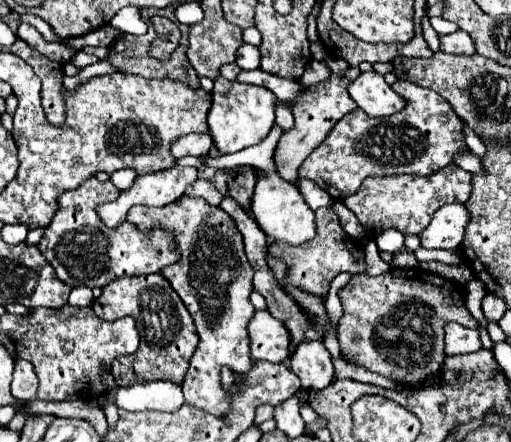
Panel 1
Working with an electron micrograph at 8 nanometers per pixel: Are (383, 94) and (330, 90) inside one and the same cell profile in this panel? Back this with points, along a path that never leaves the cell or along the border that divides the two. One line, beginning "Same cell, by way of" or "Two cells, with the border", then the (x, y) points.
Two cells, with the border (358, 108), (357, 104), (351, 98), (349, 87), (351, 86), (352, 82), (360, 75), (360, 73)

